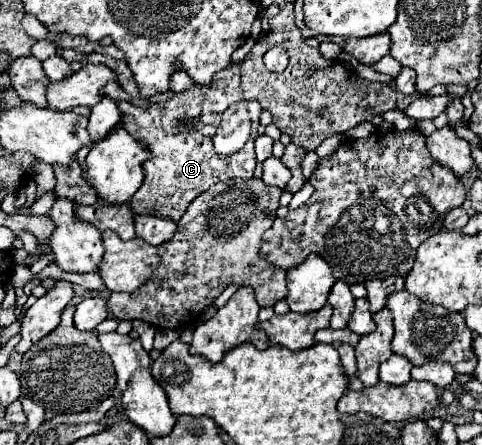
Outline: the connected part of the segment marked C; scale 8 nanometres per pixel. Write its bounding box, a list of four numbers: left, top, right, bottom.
[118,64,262,220]

